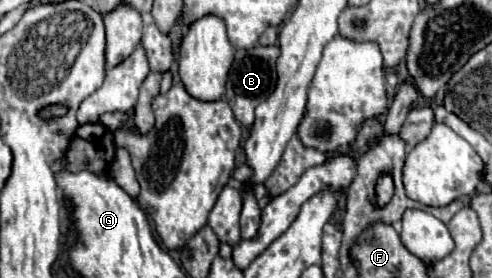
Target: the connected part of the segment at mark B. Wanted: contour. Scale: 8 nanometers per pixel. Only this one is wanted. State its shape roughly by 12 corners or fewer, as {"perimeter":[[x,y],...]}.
{"perimeter":[[279,46],[235,50],[225,98],[251,126],[275,90]]}

